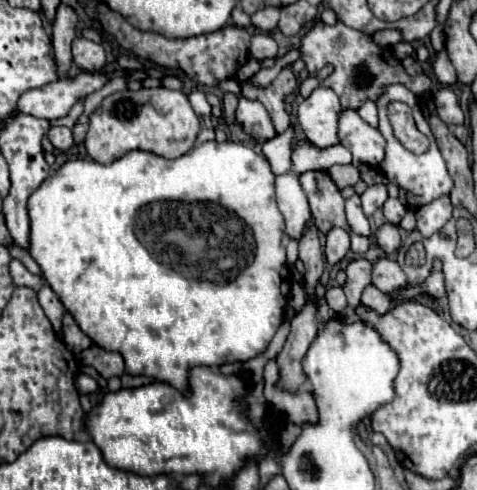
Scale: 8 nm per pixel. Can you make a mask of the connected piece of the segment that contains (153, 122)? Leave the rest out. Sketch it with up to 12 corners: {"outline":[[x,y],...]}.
{"outline":[[125,89],[89,117],[85,149],[181,157],[199,117],[183,91]]}

